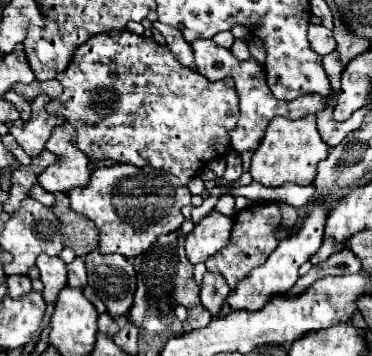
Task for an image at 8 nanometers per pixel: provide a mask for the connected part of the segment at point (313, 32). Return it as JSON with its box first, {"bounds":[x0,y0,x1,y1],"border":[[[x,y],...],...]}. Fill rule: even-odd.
{"bounds":[309,26,335,56],"border":[[[309,26],[309,42],[311,42],[311,48],[319,54],[319,56],[325,56],[329,52],[335,50],[335,40],[333,40],[333,32],[325,26]]]}

